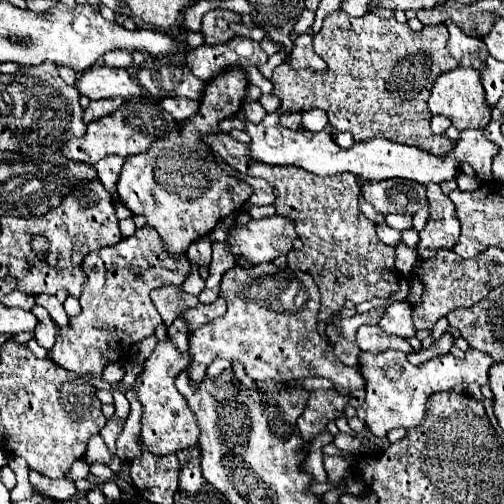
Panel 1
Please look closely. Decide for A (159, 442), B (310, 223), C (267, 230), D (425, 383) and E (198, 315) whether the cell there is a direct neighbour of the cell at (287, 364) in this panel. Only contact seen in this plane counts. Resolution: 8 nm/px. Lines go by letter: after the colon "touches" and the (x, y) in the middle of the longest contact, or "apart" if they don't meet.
A: touches (190, 360)
B: touches (315, 284)
C: touches (261, 263)
D: touches (360, 376)
E: touches (214, 318)

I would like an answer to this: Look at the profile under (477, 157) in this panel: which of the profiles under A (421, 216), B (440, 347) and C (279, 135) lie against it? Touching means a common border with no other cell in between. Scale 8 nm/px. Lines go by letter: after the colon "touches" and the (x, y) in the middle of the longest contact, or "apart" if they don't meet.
A: apart
B: apart
C: touches (454, 159)

